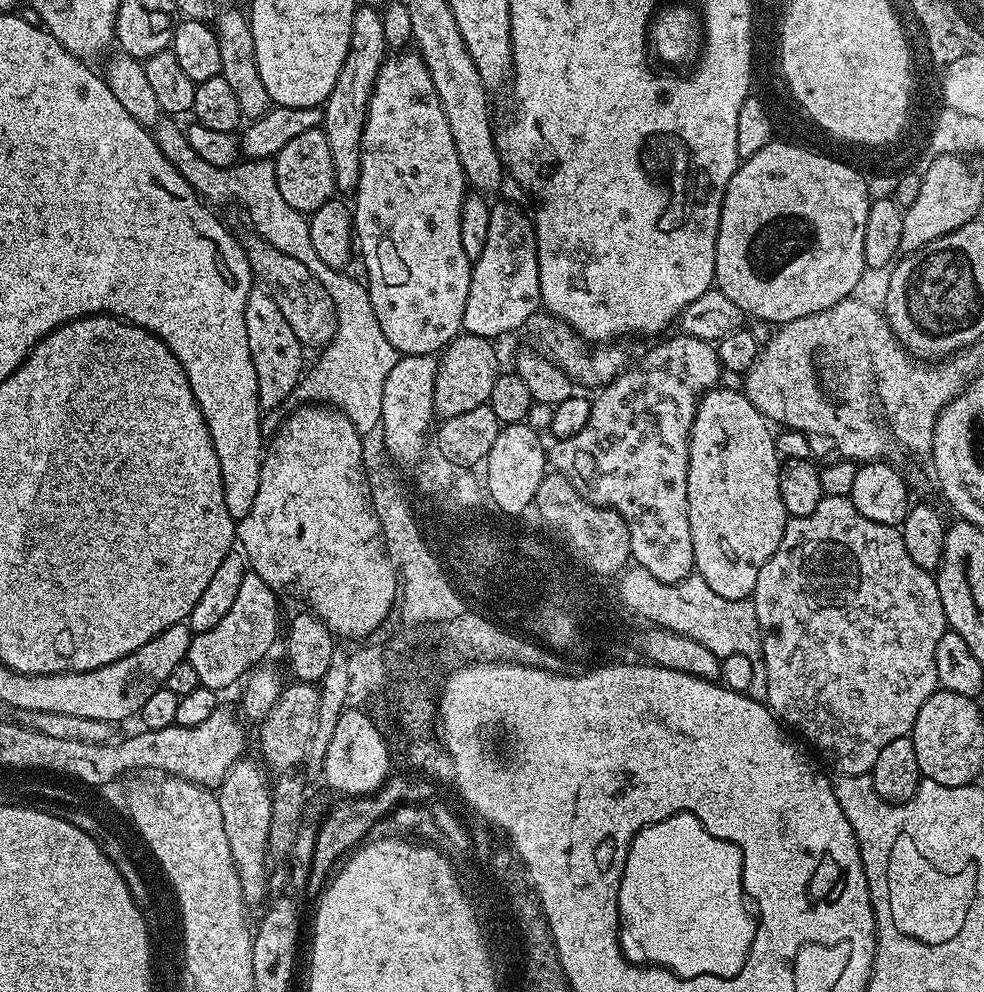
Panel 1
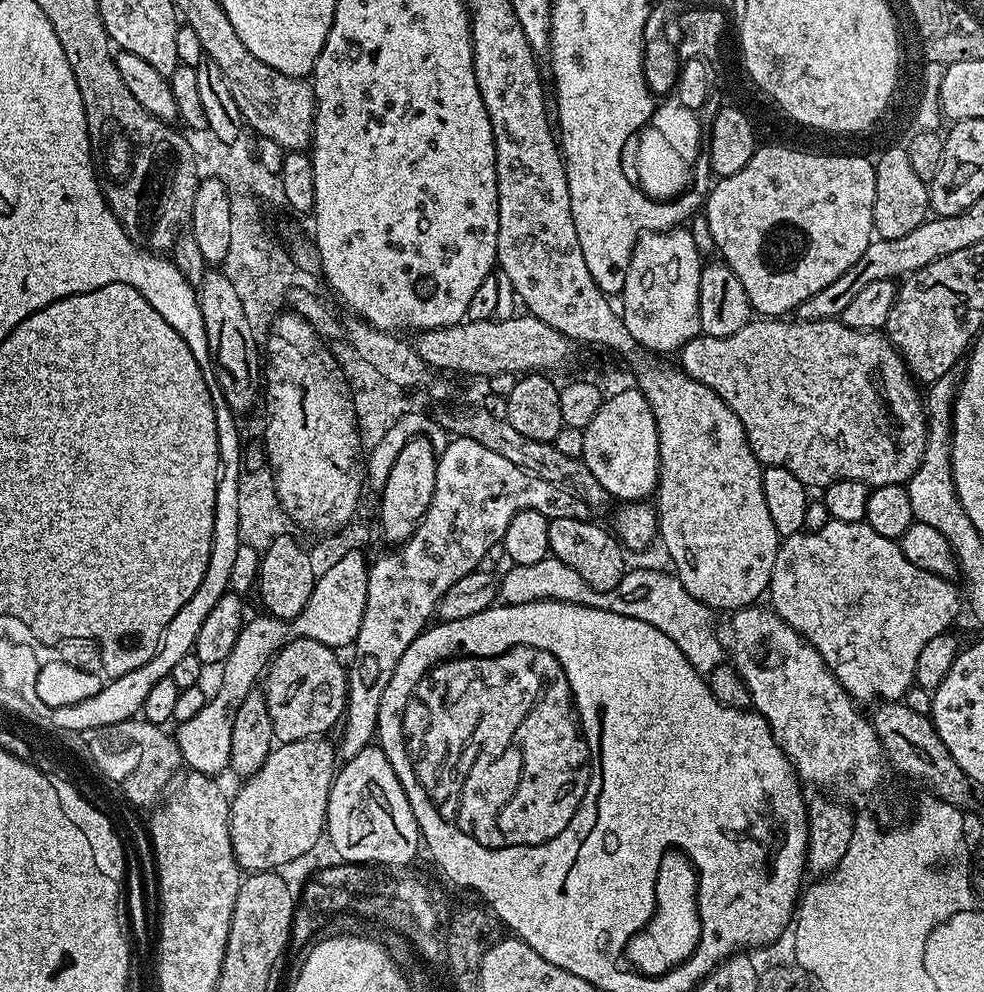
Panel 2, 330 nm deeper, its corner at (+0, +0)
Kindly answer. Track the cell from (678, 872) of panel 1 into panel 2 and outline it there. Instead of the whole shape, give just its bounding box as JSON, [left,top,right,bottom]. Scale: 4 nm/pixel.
[625,850,700,976]

